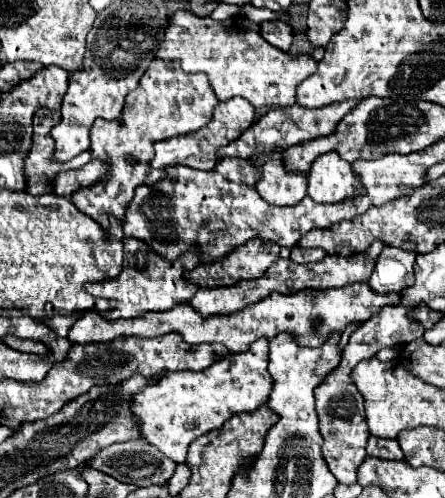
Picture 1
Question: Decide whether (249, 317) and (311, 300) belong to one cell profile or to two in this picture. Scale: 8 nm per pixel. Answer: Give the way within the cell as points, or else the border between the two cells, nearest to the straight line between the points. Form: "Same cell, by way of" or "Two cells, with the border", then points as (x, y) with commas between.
Same cell, by way of (247, 312), (284, 308)

